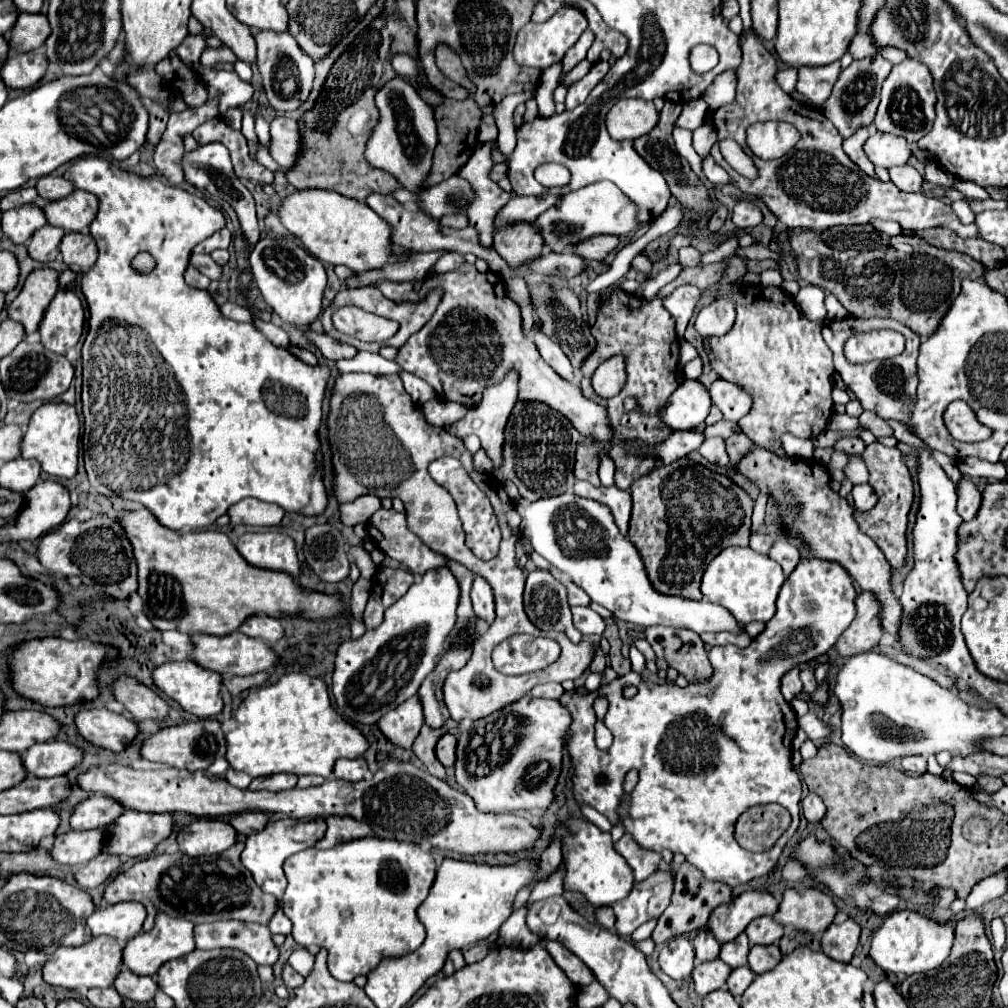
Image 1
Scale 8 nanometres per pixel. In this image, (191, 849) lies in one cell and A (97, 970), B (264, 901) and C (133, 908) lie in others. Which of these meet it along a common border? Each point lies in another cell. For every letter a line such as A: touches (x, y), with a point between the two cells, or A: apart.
A: apart
B: touches (207, 855)
C: apart

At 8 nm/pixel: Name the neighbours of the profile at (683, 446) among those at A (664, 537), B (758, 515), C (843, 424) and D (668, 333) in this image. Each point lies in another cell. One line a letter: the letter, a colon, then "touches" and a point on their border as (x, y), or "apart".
A: touches (673, 461)
B: apart
C: apart
D: touches (657, 445)

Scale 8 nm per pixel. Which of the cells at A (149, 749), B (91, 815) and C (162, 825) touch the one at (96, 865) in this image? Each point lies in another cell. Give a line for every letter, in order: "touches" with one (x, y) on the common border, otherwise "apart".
A: apart
B: apart
C: touches (115, 855)

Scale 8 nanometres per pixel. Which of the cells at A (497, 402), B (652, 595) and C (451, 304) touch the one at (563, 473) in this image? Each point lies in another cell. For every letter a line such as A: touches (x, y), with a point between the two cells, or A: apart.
A: touches (504, 438)
B: touches (545, 497)
C: touches (554, 410)

